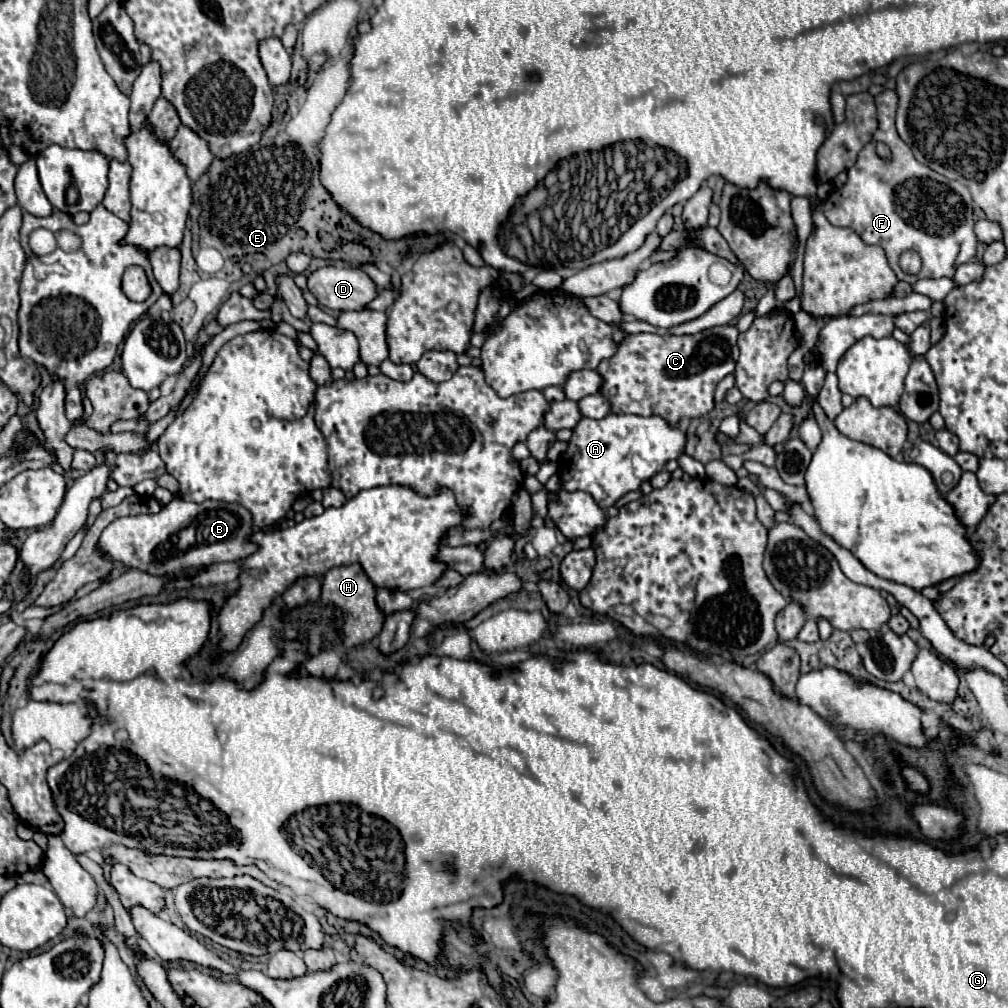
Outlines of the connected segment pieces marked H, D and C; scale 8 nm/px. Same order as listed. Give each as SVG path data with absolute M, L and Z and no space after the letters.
M349 564L349 566L337 566L331 568L323 576L323 586L321 586L321 598L327 604L335 604L337 608L343 610L345 614L345 624L343 624L343 634L345 634L345 646L361 646L365 642L371 642L383 628L385 614L375 602L375 586L365 574L361 564Z
M323 266L307 278L307 284L321 306L339 312L365 310L379 294L375 282L357 268Z
M715 326L695 336L633 334L627 336L615 356L603 360L597 372L603 376L603 394L615 414L663 416L671 426L681 418L699 418L713 408L715 386L733 372L739 348L737 326Z

